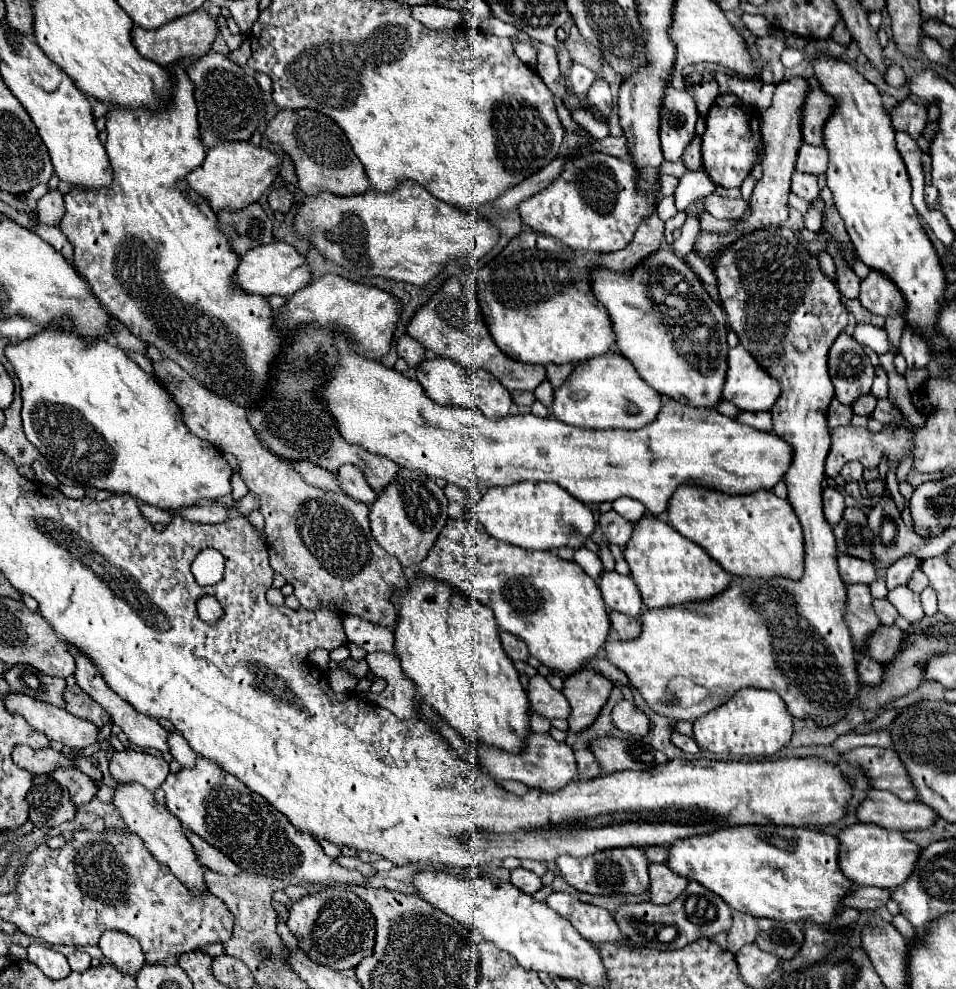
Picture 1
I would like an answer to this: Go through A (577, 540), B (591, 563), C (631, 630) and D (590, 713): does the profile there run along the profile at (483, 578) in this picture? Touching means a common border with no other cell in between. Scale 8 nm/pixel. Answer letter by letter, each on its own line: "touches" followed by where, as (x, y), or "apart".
A: touches (506, 542)
B: touches (583, 570)
C: touches (609, 620)
D: touches (576, 671)

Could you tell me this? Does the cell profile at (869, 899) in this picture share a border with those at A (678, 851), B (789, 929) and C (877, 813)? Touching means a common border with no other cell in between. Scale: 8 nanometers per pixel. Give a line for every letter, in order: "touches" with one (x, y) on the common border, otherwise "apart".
A: touches (846, 895)
B: apart
C: apart

